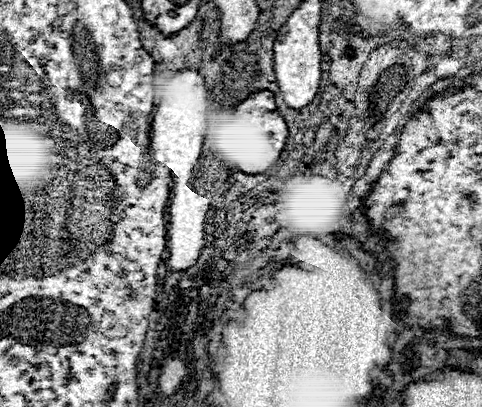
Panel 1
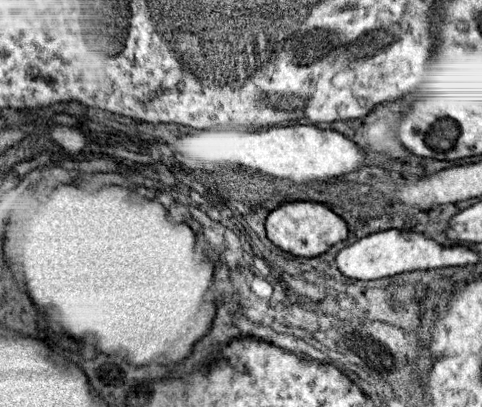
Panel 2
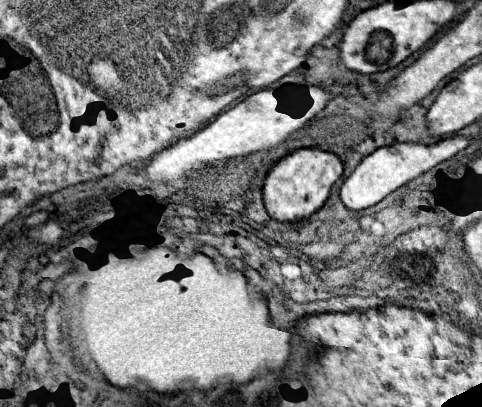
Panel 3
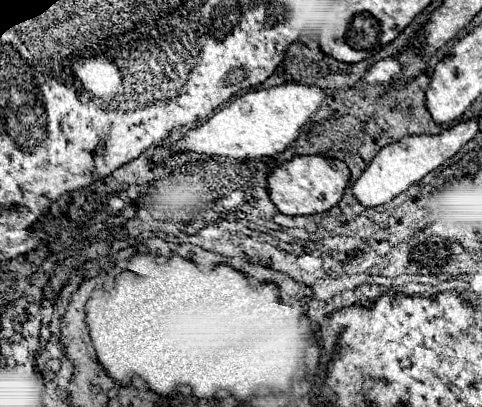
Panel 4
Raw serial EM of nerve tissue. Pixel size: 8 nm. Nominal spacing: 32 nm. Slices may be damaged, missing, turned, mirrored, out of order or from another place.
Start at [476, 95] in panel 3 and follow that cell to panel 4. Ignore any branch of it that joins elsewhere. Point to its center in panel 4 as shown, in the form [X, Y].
[474, 60]

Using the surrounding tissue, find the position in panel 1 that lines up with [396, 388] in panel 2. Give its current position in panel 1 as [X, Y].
[426, 63]

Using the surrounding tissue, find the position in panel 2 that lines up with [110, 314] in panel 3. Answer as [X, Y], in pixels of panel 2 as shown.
[59, 226]

